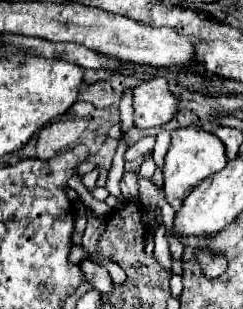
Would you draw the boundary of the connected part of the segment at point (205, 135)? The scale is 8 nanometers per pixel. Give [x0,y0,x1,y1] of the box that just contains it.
[163,126,227,212]

